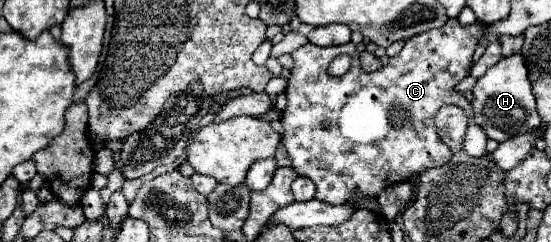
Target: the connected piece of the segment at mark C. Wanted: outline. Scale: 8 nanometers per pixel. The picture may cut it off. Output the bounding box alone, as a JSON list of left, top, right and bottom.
[280,18,486,206]

